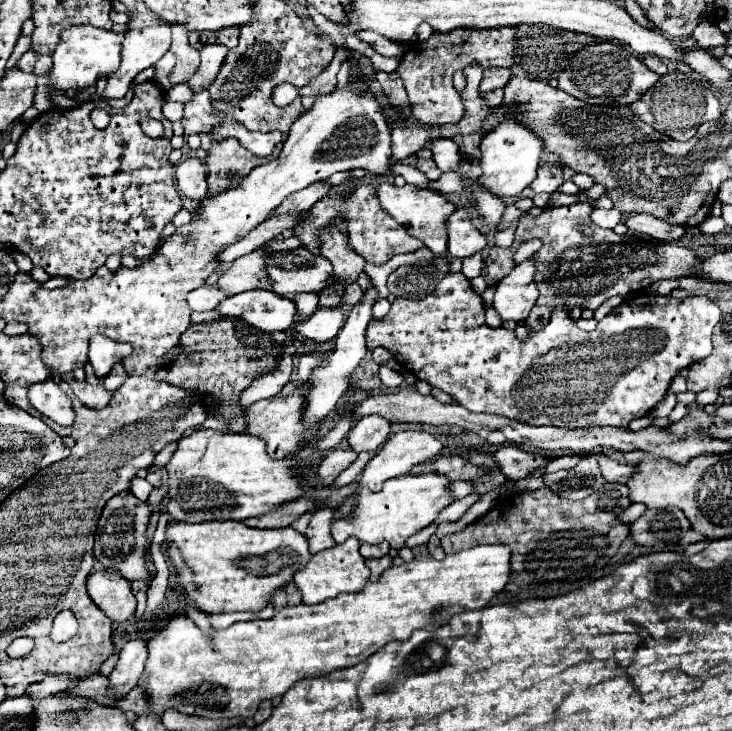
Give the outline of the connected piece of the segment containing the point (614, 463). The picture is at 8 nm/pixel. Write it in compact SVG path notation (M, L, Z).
M602 458L598 464L600 464L600 472L606 478L606 482L624 484L624 482L628 482L628 478L632 474L632 466L626 462L620 462L620 460Z

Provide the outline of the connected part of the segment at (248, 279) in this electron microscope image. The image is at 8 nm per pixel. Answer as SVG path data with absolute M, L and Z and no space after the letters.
M260 248L254 250L238 260L234 260L232 268L218 280L220 290L226 290L228 294L240 294L246 290L272 290L268 270L266 270L266 258L270 256L268 250Z

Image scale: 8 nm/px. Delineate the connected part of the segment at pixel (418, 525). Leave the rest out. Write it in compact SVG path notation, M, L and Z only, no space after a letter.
M422 472L422 474L404 474L390 478L380 492L370 492L370 490L360 490L358 494L358 506L356 510L344 518L344 520L334 520L332 522L332 538L336 542L344 542L346 538L354 536L360 542L368 544L380 544L386 540L390 548L400 550L404 548L406 540L420 532L422 528L430 526L442 508L450 506L454 502L450 494L450 478L438 472Z

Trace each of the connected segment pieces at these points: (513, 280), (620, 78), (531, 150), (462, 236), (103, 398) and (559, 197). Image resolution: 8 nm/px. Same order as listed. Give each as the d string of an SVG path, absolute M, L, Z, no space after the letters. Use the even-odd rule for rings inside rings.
M534 258L524 260L508 276L498 280L494 292L494 308L502 320L522 322L528 318L532 306L536 304L540 292L534 282Z
M602 42L586 46L570 58L570 68L560 74L558 88L582 102L590 102L592 106L630 106L658 80L660 76L648 70L636 54L628 52L628 48L612 42Z
M508 116L482 138L480 150L482 150L480 182L492 194L500 194L500 198L512 198L512 196L520 196L520 192L528 188L530 182L536 178L540 154L544 150L544 140L528 126L524 126L520 120Z
M458 208L448 218L448 252L454 258L468 258L482 252L488 246L488 238L472 224L472 216L466 208Z
M72 382L72 392L76 394L76 398L88 406L88 408L94 408L94 410L100 410L100 408L106 408L110 398L112 398L112 392L108 392L104 386L92 386L88 382Z
M554 192L550 194L550 200L548 200L548 206L554 208L554 206L570 206L578 202L578 194L562 194L562 192Z

